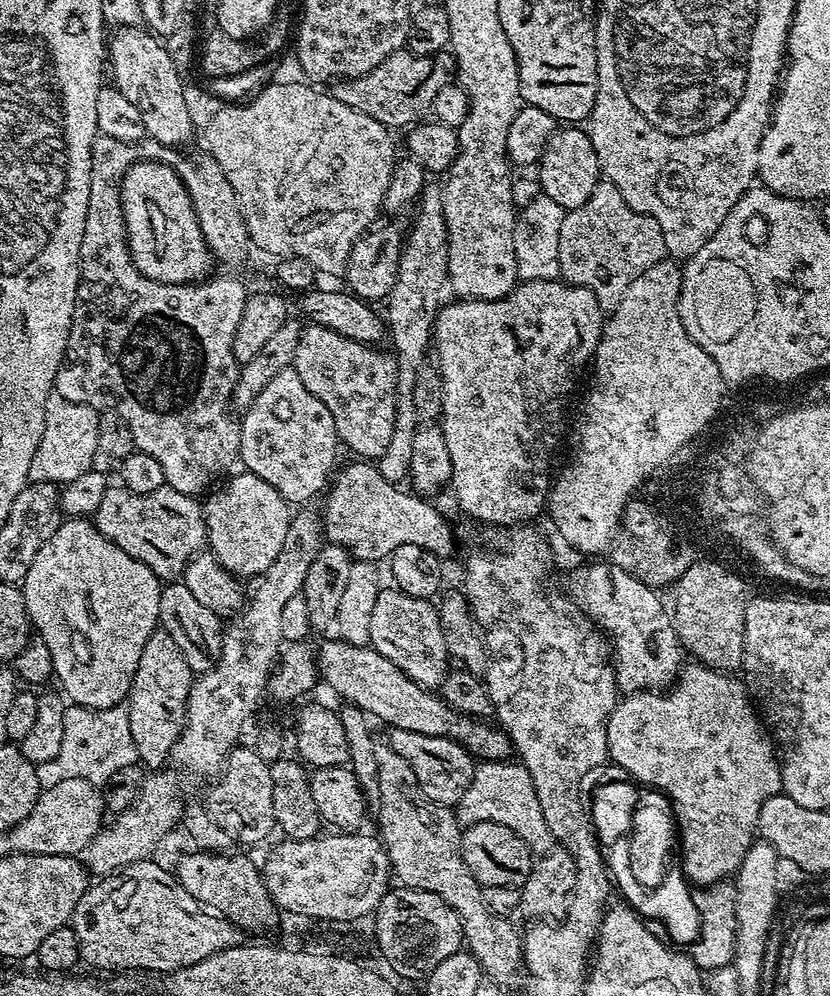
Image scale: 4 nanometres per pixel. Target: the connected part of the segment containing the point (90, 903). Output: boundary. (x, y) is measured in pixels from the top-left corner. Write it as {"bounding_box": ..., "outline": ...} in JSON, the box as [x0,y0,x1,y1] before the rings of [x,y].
{"bounding_box":[70,858,242,974],"outline":[[[149,858],[139,860],[130,866],[114,872],[110,876],[97,879],[95,883],[89,886],[82,894],[82,898],[78,902],[78,906],[72,912],[70,926],[74,930],[74,934],[78,938],[78,946],[80,947],[81,961],[86,965],[93,964],[96,968],[101,968],[104,972],[136,972],[141,968],[144,972],[164,972],[163,974],[171,974],[182,970],[186,966],[194,966],[198,962],[202,962],[206,958],[210,958],[214,954],[218,954],[227,948],[235,948],[241,943],[242,933],[236,925],[231,924],[226,917],[219,915],[200,904],[185,888],[180,885],[180,881],[176,879],[171,871],[168,872],[160,864],[155,864],[155,859]]]}

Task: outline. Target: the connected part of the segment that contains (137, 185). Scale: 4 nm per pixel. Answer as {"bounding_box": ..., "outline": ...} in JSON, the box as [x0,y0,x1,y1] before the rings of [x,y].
{"bounding_box":[120,159,214,284],"outline":[[[137,159],[130,165],[124,180],[120,183],[120,201],[130,258],[143,276],[163,284],[194,284],[209,279],[213,271],[211,268],[212,264],[214,265],[214,257],[208,249],[202,222],[196,217],[196,211],[190,202],[190,194],[171,163],[159,164],[156,160]]]}

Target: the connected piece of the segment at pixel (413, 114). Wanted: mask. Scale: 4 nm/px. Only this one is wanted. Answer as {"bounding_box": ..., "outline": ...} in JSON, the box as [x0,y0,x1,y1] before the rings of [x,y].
{"bounding_box":[330,50,456,130],"outline":[[[401,50],[390,54],[390,58],[366,74],[333,83],[330,95],[338,98],[338,102],[374,118],[374,122],[382,122],[390,130],[404,130],[421,123],[431,113],[438,90],[453,83],[455,74],[456,60],[451,51],[436,52],[433,56],[416,56],[413,52]]]}

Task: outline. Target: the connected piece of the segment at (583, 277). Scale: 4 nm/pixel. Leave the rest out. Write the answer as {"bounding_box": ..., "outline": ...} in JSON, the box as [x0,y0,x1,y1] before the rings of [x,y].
{"bounding_box":[558,178,666,310],"outline":[[[603,178],[597,182],[594,186],[594,194],[590,194],[590,198],[586,198],[586,202],[582,202],[582,206],[565,211],[562,228],[558,231],[559,279],[563,280],[565,284],[582,286],[586,290],[590,290],[594,294],[594,298],[598,298],[601,308],[605,310],[616,308],[618,302],[622,302],[622,294],[626,294],[626,290],[630,290],[632,283],[645,279],[651,273],[648,271],[660,259],[665,259],[665,256],[666,242],[660,223],[654,217],[634,210],[628,205],[626,198],[622,198],[622,194],[618,194],[618,186],[614,186],[614,182]]]}

